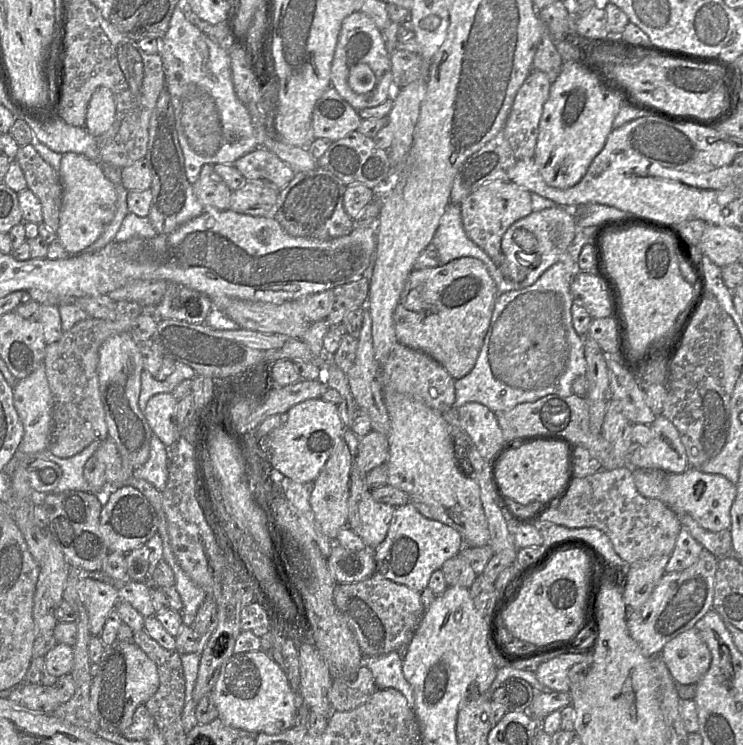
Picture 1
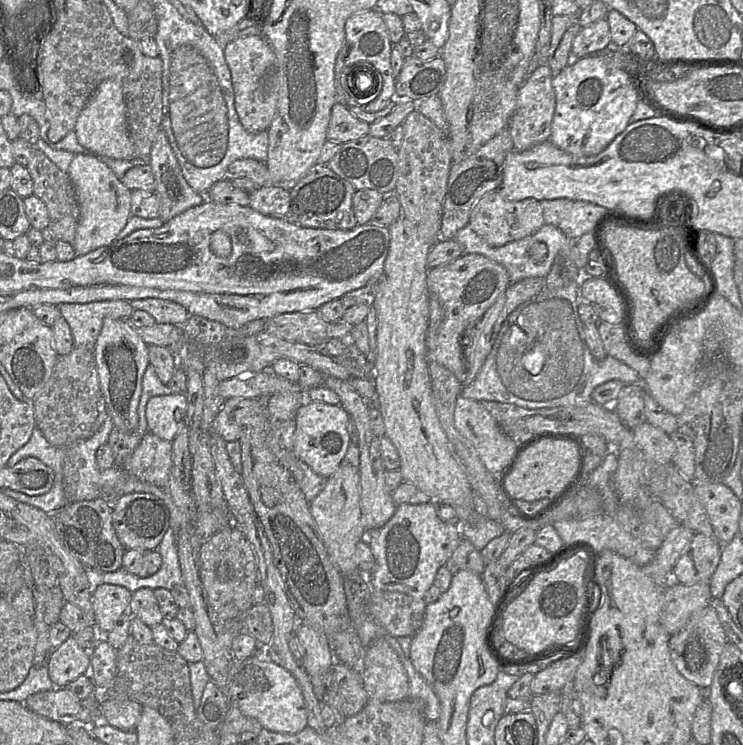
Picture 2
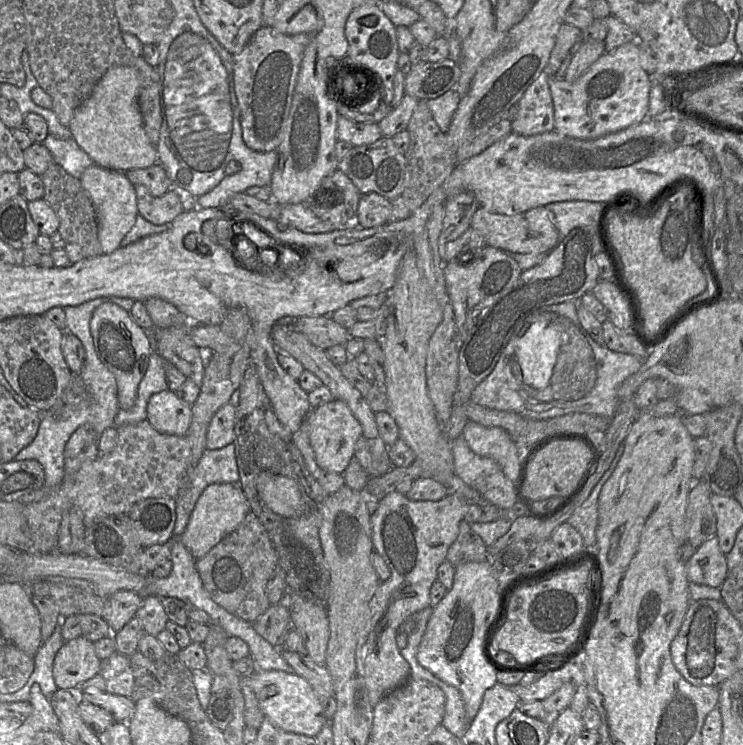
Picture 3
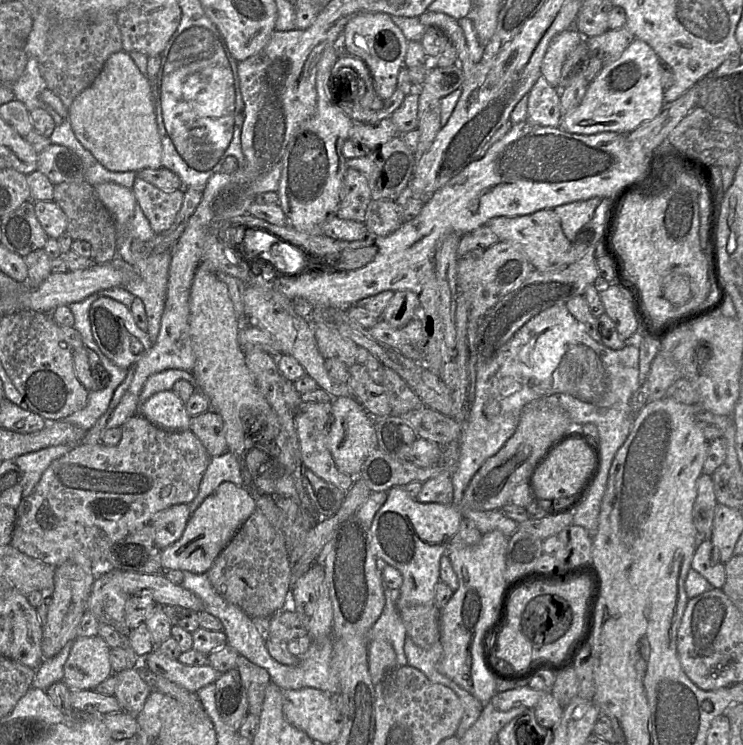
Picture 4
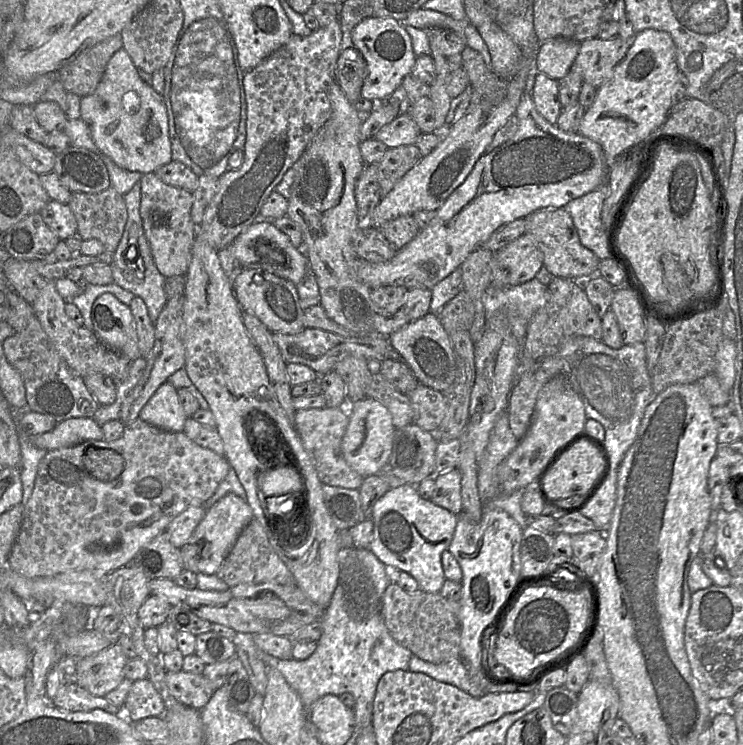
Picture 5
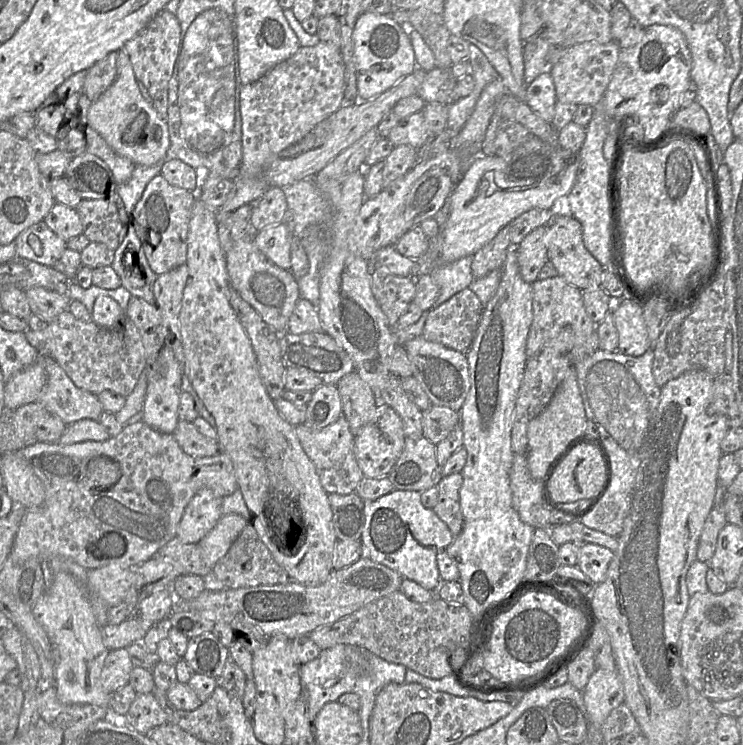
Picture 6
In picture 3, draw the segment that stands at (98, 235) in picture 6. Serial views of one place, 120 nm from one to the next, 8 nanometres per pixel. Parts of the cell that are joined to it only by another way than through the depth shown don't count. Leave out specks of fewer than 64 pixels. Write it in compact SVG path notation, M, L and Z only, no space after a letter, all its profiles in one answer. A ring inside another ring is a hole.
M56 163L41 175L41 179L44 184L43 199L58 216L58 232L66 243L78 244L85 258L96 257L103 254L98 238L98 223L95 207L91 197L82 186L80 179L70 175L62 166Z

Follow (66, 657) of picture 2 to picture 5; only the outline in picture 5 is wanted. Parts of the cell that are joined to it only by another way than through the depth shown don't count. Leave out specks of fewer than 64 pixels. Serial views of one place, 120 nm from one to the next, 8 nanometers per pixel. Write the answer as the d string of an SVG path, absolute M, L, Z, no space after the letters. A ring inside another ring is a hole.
M112 645L96 654L77 658L73 681L94 696L104 697L124 680L124 666L128 660L117 645Z

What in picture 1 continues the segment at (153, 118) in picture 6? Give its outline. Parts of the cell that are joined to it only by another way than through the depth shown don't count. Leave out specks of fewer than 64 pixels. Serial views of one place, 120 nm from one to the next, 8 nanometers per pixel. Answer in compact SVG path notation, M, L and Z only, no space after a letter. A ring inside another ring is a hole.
M99 87L88 104L85 128L92 136L98 137L110 129L115 115L116 103L111 90Z

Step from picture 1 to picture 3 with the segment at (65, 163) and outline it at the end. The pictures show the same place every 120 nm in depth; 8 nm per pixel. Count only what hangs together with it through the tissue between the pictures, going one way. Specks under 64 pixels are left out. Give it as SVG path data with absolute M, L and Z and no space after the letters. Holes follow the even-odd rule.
M97 164L86 168L79 179L95 207L102 253L110 254L120 247L121 241L135 224L138 208L134 185L122 171Z

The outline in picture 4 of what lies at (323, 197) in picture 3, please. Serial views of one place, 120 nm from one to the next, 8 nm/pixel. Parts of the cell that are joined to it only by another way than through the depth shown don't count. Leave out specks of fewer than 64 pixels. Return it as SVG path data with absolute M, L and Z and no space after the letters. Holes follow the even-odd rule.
M348 168L344 175L336 216L345 220L364 222L371 199L366 177L361 172Z

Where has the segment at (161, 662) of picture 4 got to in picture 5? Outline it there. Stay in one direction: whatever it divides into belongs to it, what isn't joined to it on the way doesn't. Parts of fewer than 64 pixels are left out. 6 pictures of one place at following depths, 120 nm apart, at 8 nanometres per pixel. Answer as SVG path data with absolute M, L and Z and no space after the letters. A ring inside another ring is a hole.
M183 670L165 672L165 686L177 702L195 710L201 710L214 693L211 683L201 673Z

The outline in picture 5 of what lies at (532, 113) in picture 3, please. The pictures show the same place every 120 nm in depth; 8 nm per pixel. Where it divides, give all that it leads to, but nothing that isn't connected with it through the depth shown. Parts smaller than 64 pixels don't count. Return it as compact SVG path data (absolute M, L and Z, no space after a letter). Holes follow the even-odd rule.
M537 73L530 92L536 111L550 124L555 124L561 111L558 98L558 81Z

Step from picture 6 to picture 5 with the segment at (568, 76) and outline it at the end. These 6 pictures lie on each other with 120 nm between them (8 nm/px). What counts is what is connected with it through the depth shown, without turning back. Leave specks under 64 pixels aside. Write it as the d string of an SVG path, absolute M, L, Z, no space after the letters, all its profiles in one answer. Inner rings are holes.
M619 37L586 39L579 43L573 65L581 73L584 82L598 89L612 79L614 68L625 57L633 40L633 37L628 40Z

